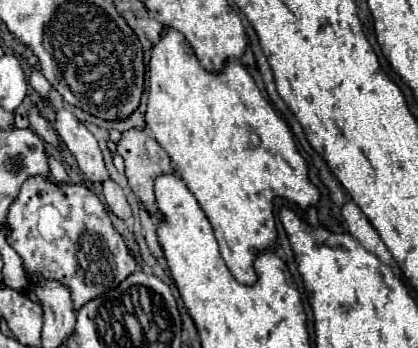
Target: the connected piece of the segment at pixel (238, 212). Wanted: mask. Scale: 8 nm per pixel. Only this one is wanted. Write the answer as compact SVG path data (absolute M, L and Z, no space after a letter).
M166 28L162 40L152 48L146 126L152 130L156 142L168 152L176 172L182 176L188 190L206 212L222 258L232 276L240 284L252 286L258 280L254 270L256 256L278 244L274 200L284 198L290 204L296 204L300 210L308 210L322 198L320 190L308 178L308 164L296 150L288 124L274 112L248 70L238 60L228 60L222 72L210 74L200 66L186 38L180 32Z

